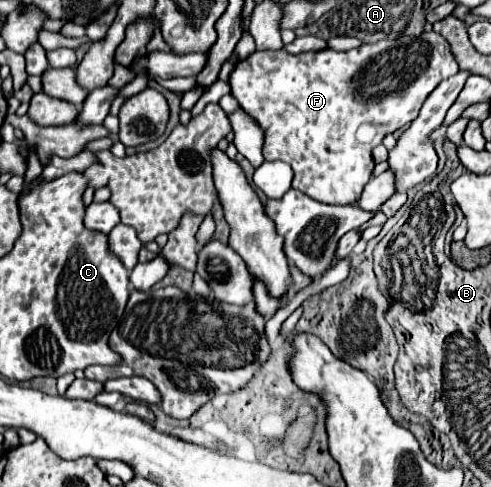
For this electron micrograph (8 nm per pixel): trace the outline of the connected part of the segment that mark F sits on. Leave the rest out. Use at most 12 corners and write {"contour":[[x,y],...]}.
{"contour":[[430,31],[256,51],[230,87],[294,189],[354,205],[460,67]]}

